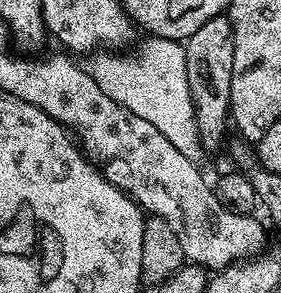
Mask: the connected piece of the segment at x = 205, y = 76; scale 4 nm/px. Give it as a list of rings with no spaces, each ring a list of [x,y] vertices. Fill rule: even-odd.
[[[230,16],[209,19],[188,37],[185,51],[185,71],[189,75],[189,95],[193,99],[197,131],[204,150],[211,151],[229,129],[231,111],[231,80],[233,79],[233,27]]]

